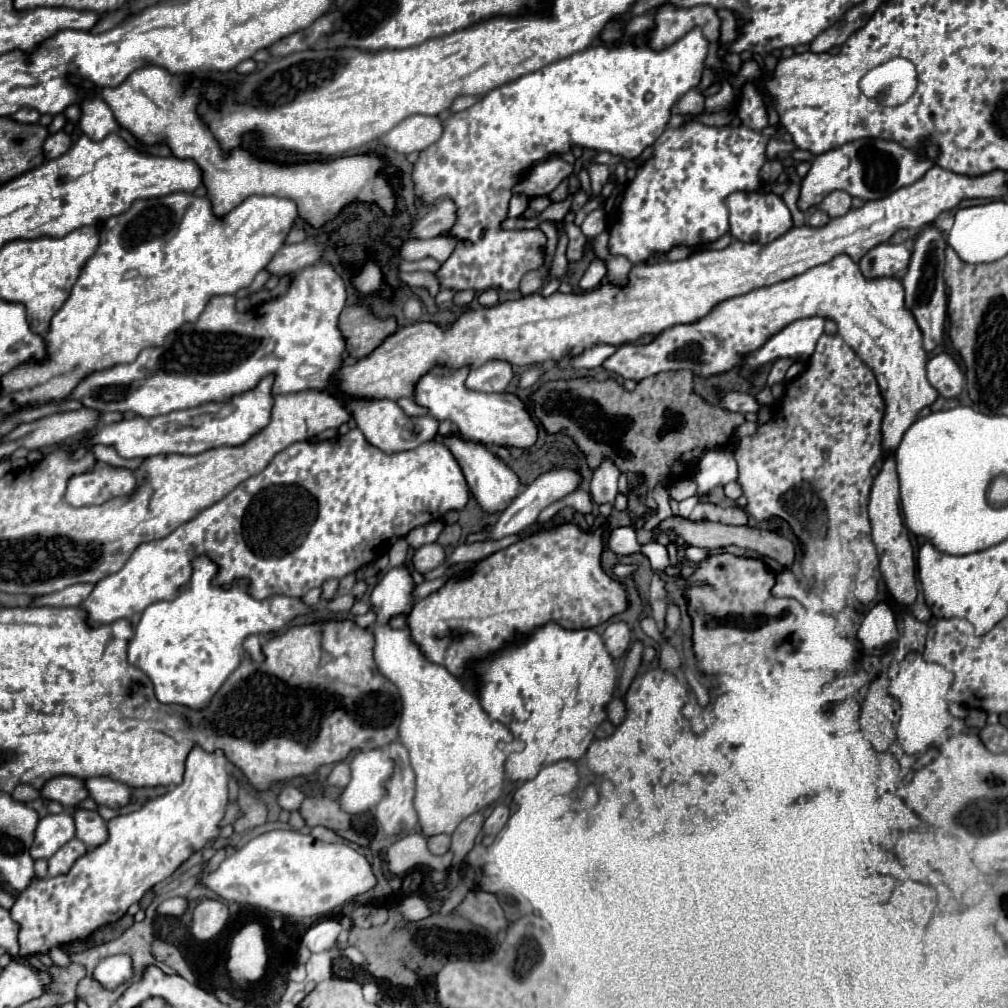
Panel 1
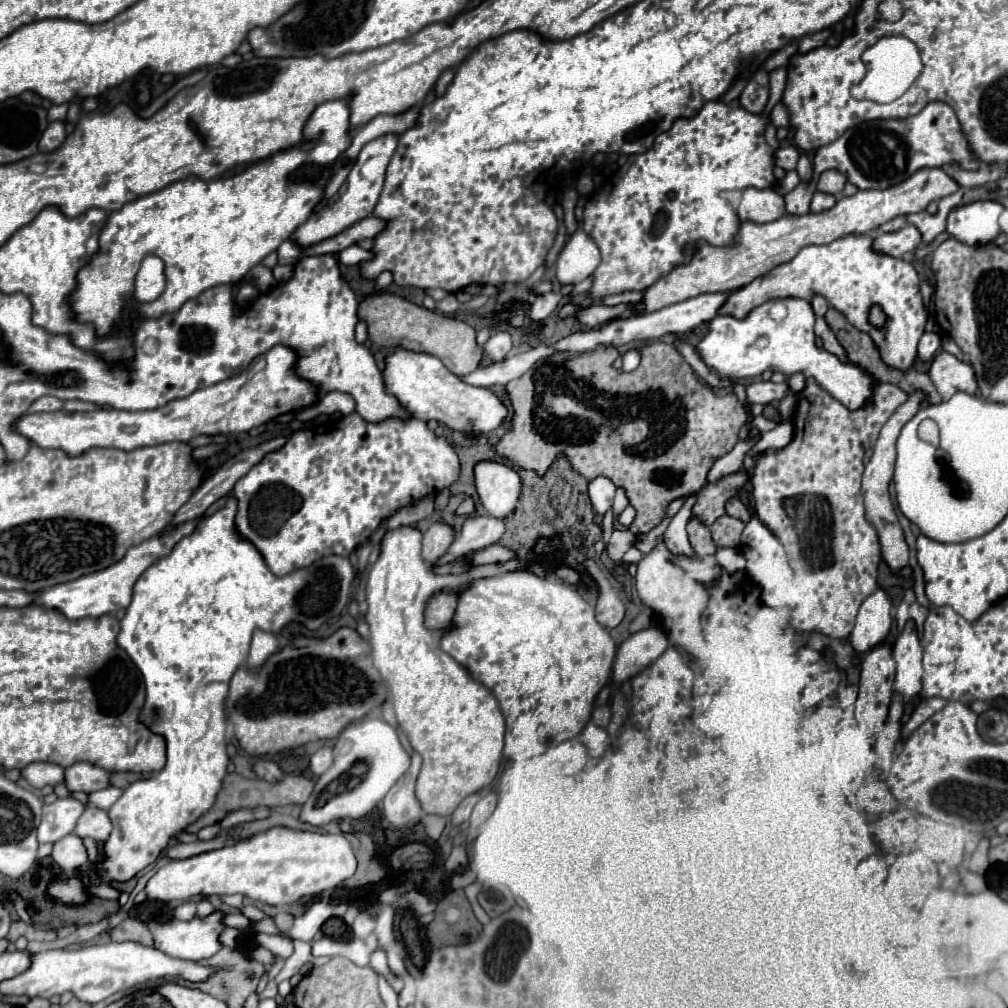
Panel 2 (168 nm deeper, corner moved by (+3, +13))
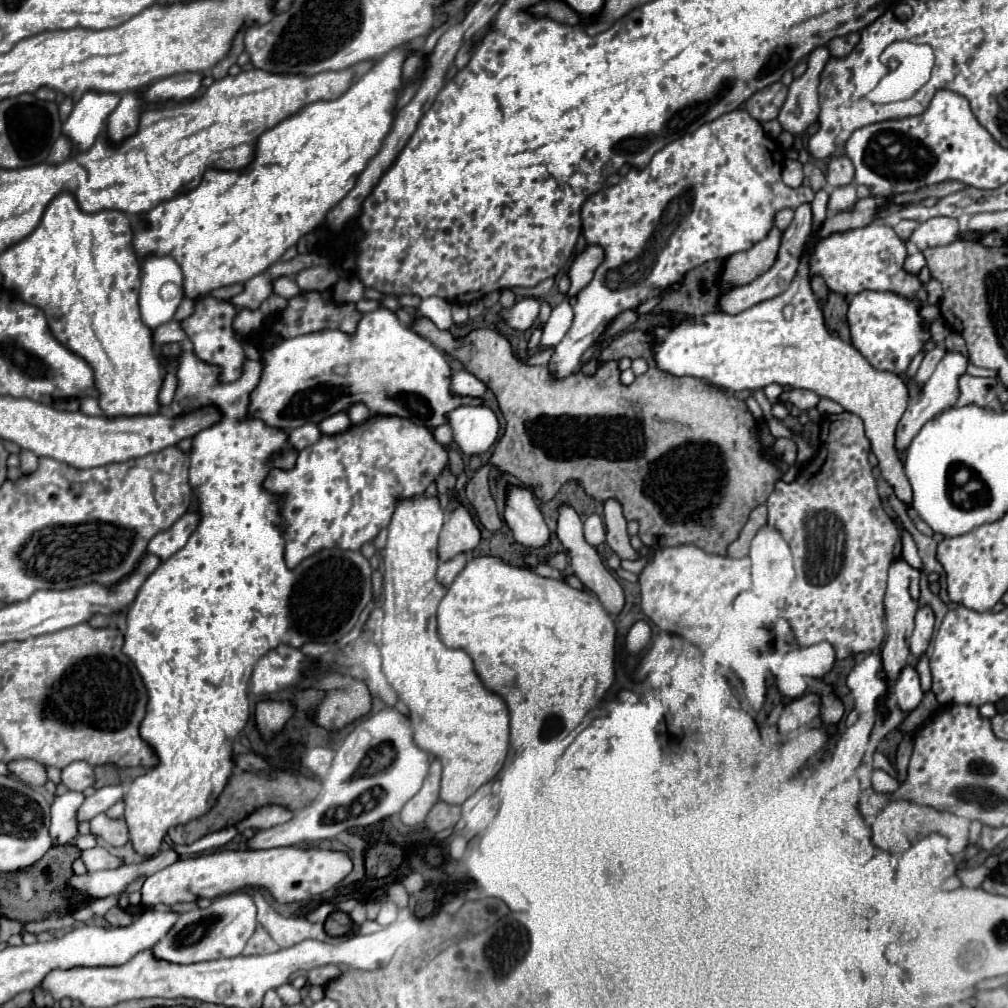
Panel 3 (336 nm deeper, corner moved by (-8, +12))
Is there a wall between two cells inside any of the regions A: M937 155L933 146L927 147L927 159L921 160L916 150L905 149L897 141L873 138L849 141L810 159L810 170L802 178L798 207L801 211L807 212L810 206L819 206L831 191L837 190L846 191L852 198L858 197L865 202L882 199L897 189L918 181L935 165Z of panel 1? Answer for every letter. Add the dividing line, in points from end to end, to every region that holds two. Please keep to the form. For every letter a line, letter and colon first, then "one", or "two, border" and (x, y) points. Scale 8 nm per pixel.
A: one

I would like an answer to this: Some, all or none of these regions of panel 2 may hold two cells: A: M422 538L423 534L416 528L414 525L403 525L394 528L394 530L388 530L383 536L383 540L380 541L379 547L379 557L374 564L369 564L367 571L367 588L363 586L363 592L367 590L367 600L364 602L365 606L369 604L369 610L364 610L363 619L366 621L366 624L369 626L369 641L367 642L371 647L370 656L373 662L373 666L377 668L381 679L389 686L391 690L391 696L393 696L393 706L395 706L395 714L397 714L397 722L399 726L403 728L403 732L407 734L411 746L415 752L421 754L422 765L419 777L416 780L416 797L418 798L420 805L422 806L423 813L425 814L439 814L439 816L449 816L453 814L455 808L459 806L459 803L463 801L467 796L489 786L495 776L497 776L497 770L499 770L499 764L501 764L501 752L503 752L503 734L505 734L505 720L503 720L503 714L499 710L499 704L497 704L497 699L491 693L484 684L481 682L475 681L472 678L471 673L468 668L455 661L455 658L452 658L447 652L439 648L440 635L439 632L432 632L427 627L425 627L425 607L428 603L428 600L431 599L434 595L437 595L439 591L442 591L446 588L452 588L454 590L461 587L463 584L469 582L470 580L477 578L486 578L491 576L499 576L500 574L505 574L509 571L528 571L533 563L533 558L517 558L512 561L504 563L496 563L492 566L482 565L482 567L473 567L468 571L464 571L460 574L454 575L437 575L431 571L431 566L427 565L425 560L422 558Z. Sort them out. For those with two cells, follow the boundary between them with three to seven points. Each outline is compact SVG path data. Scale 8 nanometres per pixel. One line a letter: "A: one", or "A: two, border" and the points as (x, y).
A: one

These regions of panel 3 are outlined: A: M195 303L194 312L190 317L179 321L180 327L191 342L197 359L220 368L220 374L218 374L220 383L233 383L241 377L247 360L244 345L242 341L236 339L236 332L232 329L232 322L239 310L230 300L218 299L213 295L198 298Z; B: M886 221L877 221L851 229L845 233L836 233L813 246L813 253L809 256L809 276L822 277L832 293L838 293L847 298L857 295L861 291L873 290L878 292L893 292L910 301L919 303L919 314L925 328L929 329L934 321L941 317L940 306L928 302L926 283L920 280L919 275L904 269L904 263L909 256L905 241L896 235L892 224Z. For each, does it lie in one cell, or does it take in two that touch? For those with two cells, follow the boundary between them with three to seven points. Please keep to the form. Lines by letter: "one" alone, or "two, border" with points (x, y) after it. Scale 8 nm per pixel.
A: one
B: one

